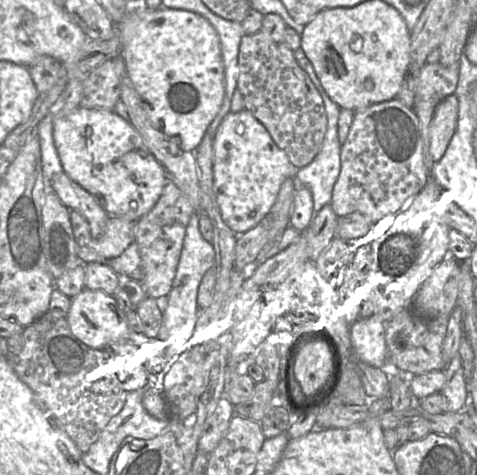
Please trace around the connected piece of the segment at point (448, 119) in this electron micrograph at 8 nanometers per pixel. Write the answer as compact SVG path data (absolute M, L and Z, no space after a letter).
M450 95L437 106L430 125L429 152L435 163L444 156L456 132L457 121L458 100L455 95Z

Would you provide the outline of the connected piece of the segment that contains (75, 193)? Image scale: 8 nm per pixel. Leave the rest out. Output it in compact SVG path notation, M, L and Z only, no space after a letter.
M64 171L53 177L50 190L70 211L77 211L87 219L93 238L98 239L103 235L110 216L92 194L70 179Z

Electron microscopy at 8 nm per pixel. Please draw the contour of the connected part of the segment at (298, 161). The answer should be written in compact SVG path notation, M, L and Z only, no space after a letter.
M262 30L244 34L239 47L238 67L236 89L243 96L245 109L264 125L297 170L308 166L323 145L327 114L319 91L297 63L293 51L284 42L273 41Z

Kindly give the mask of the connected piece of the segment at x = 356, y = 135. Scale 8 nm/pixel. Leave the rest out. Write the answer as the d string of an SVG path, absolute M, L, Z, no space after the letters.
M395 98L355 112L346 142L342 145L341 171L334 185L332 209L339 219L377 222L405 211L428 181L424 163L421 123L414 109Z

